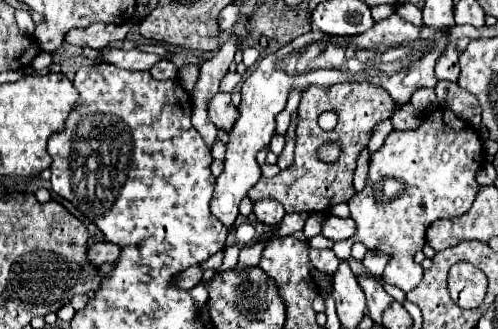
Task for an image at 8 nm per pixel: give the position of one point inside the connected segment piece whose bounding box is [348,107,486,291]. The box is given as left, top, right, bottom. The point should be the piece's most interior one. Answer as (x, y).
(417, 177)

